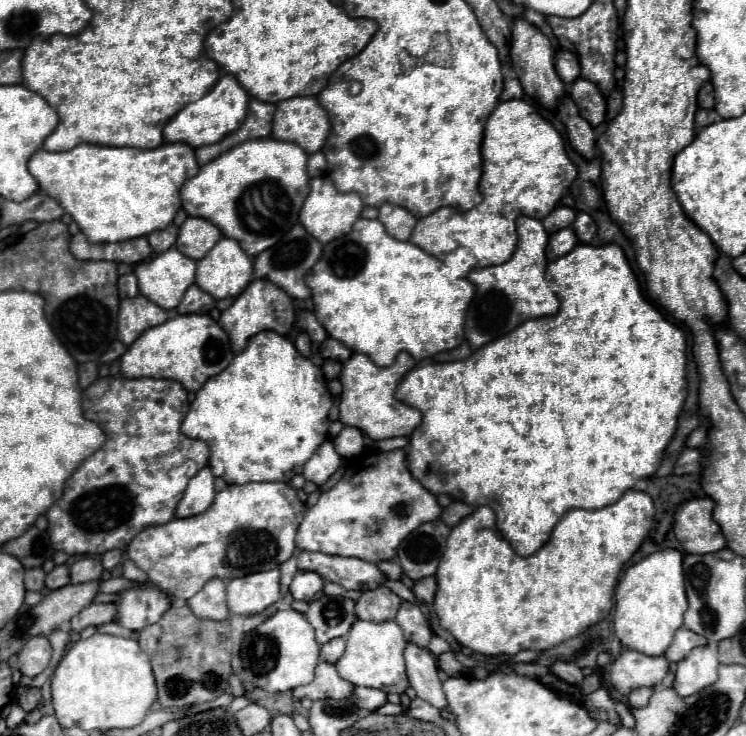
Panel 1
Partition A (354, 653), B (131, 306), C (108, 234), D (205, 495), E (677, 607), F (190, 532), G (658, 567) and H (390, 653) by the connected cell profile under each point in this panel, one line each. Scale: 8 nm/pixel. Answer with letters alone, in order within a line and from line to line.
A H
B
C
D
E G
F

